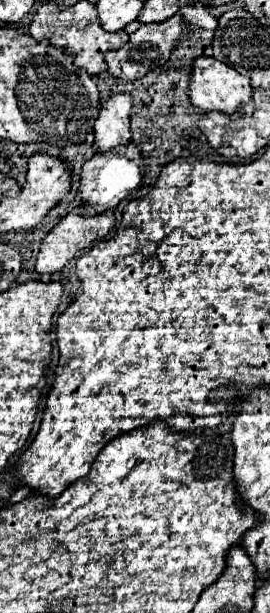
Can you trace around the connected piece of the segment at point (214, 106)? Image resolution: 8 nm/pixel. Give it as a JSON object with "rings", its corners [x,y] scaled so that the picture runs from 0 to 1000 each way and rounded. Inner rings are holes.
{"rings":[[[733,93],[711,106],[711,126],[704,126],[704,139],[696,139],[696,155],[704,155],[704,168],[756,181],[815,181],[815,184],[867,184],[867,178],[926,168],[933,158],[933,139],[926,139],[926,126],[889,122],[881,116],[867,116],[859,109],[785,96],[785,93]]]}

